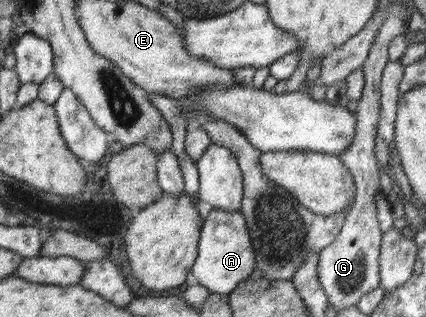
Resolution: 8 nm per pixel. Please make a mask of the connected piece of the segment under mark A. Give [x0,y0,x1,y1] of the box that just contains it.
[191,209,255,296]

